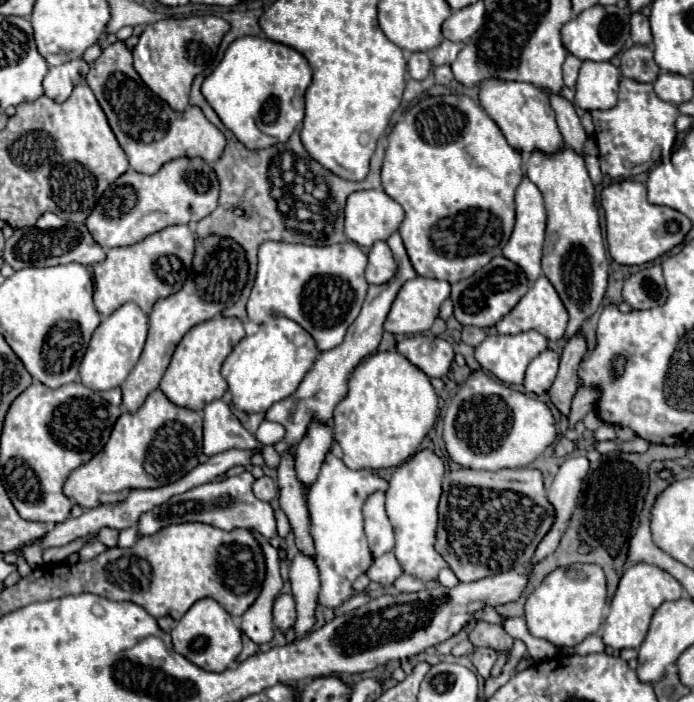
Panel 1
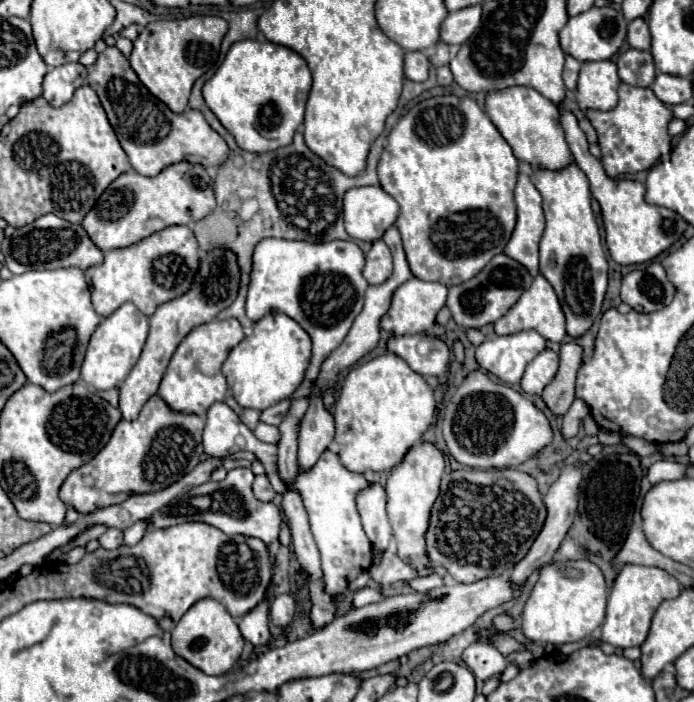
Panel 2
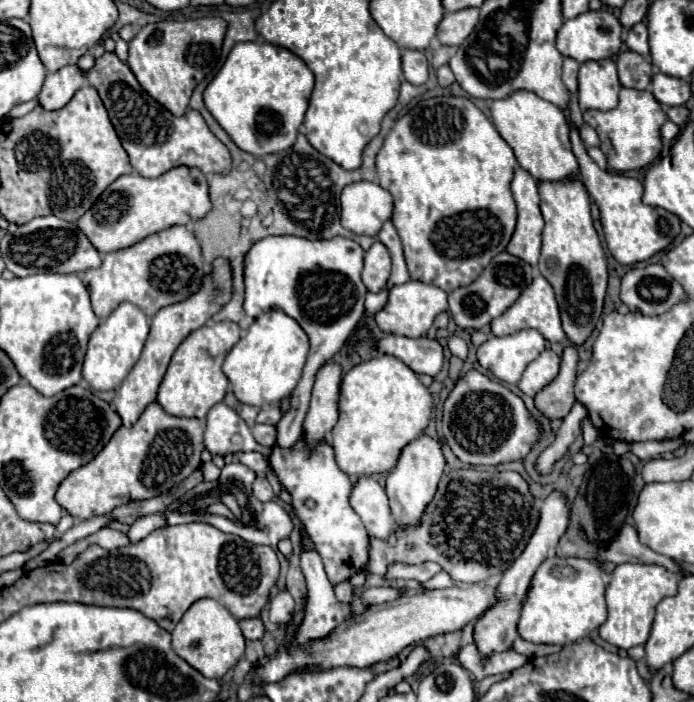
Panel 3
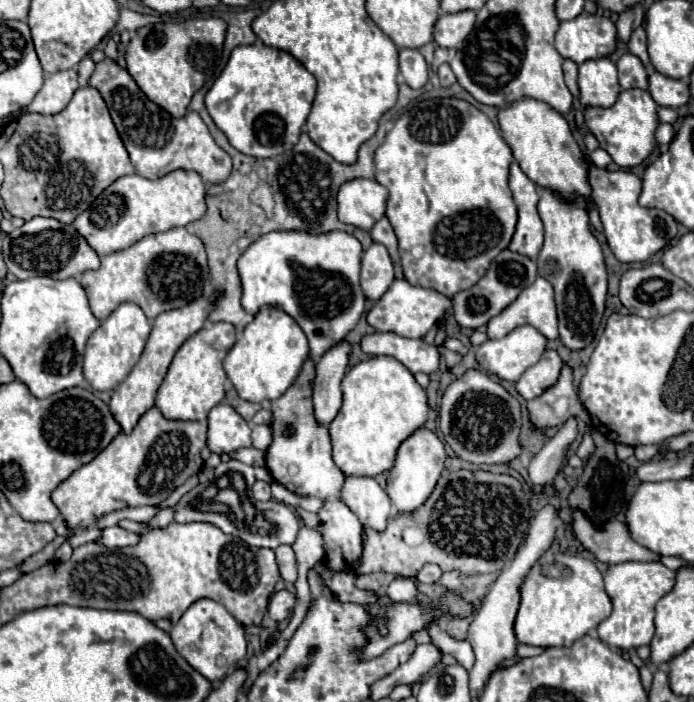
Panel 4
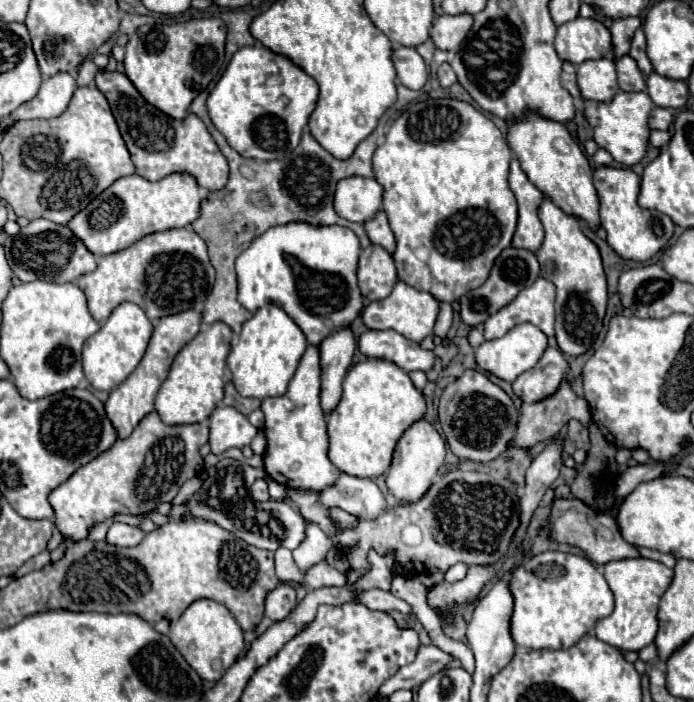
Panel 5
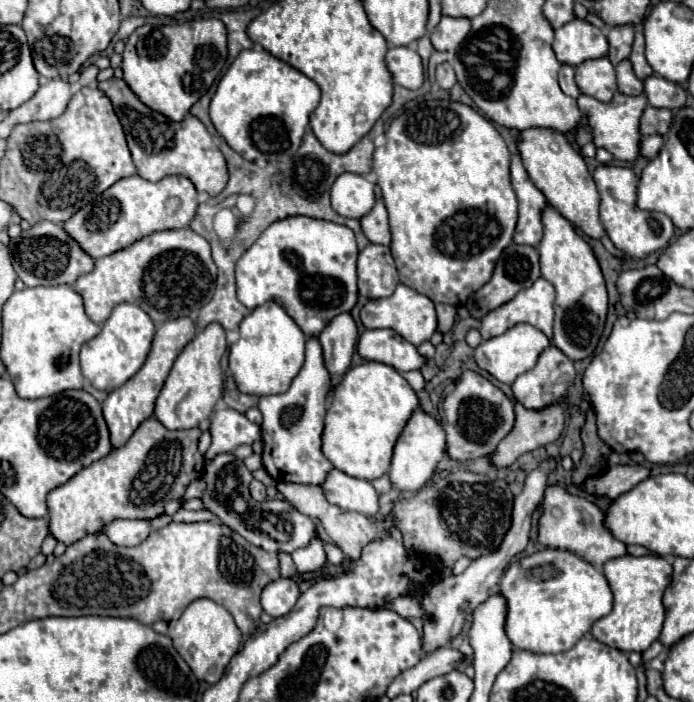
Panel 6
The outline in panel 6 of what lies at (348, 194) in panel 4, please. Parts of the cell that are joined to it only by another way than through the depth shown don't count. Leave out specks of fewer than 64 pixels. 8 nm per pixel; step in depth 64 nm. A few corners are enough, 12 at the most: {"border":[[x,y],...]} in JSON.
{"border":[[342,174],[332,208],[360,220],[376,202],[376,184]]}

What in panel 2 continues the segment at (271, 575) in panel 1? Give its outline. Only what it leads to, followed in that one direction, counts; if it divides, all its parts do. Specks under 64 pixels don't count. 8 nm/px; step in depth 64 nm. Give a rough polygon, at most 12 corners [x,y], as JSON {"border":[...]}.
{"border":[[268,594],[240,618],[240,632],[254,646],[270,640]]}

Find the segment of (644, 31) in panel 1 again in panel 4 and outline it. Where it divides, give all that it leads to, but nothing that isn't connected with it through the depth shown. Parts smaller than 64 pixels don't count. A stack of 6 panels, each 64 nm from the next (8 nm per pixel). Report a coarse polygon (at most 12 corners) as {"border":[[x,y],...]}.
{"border":[[644,26],[632,32],[628,48],[638,56],[646,66],[648,50],[646,50],[646,32]]}

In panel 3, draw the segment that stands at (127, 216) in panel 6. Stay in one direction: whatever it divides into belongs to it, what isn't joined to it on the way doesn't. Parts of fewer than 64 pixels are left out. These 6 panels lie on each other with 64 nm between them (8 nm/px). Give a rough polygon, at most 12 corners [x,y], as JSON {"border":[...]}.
{"border":[[176,166],[116,178],[78,220],[102,254],[212,208],[206,176]]}

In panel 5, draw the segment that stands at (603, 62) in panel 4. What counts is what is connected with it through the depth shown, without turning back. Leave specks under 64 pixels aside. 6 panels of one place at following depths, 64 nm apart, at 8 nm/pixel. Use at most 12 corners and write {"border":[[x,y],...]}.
{"border":[[610,58],[578,66],[584,100],[610,102],[618,88]]}

